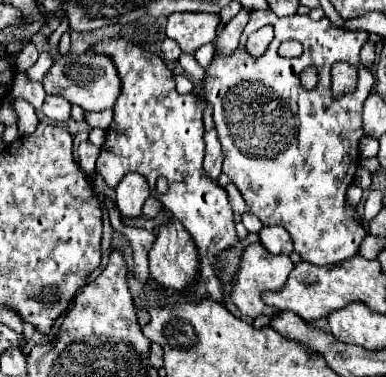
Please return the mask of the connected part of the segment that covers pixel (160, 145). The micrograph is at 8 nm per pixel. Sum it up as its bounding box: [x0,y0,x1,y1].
[90,38,238,302]

